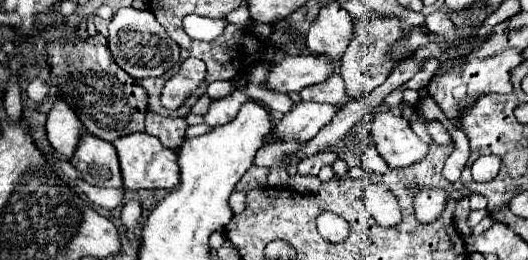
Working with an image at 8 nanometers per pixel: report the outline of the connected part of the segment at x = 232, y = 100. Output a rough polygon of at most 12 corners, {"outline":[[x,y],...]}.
{"outline":[[241,87],[229,97],[211,101],[207,125],[225,125],[249,97]]}

